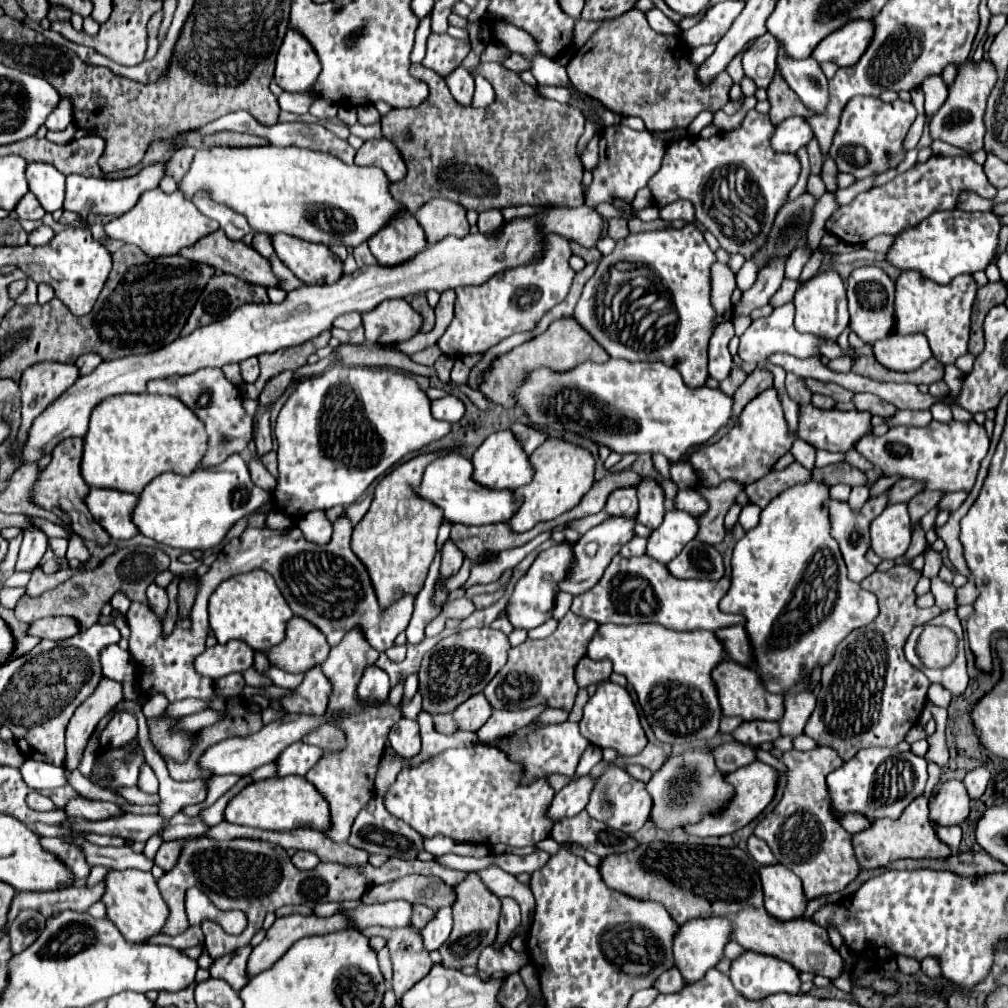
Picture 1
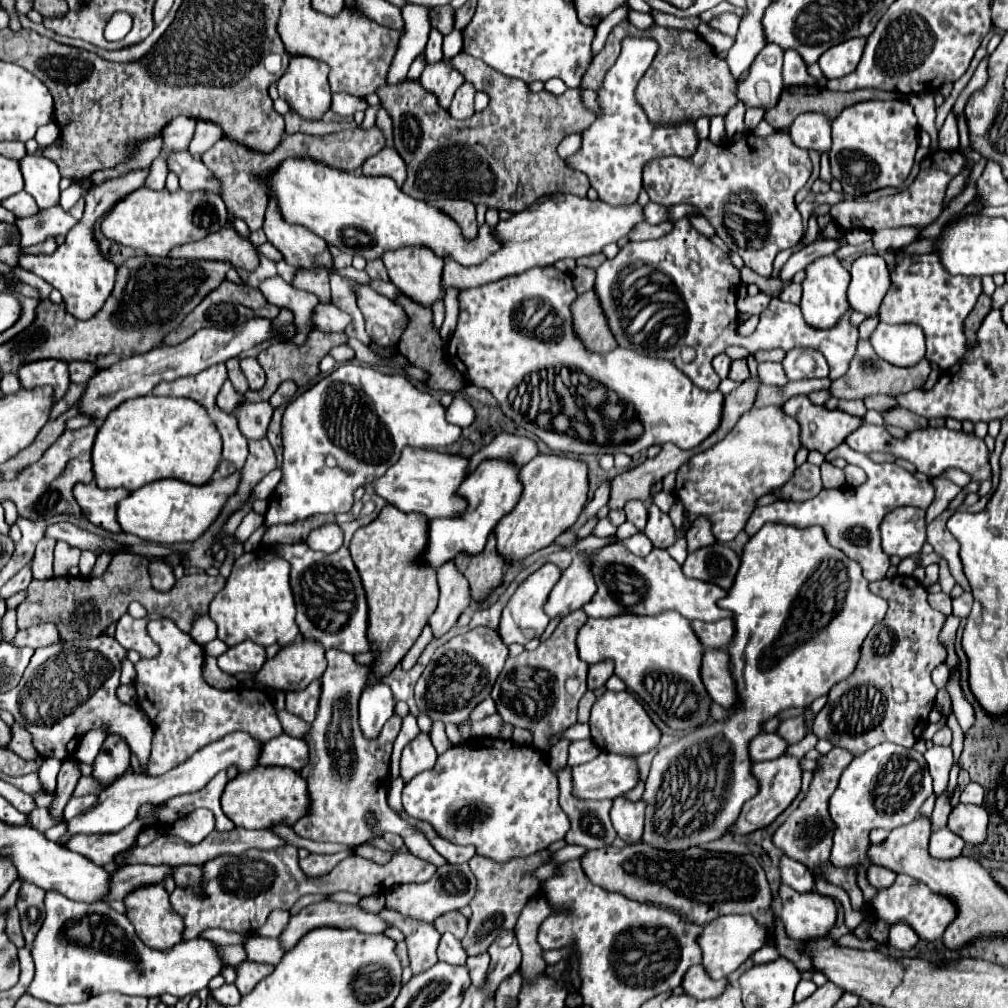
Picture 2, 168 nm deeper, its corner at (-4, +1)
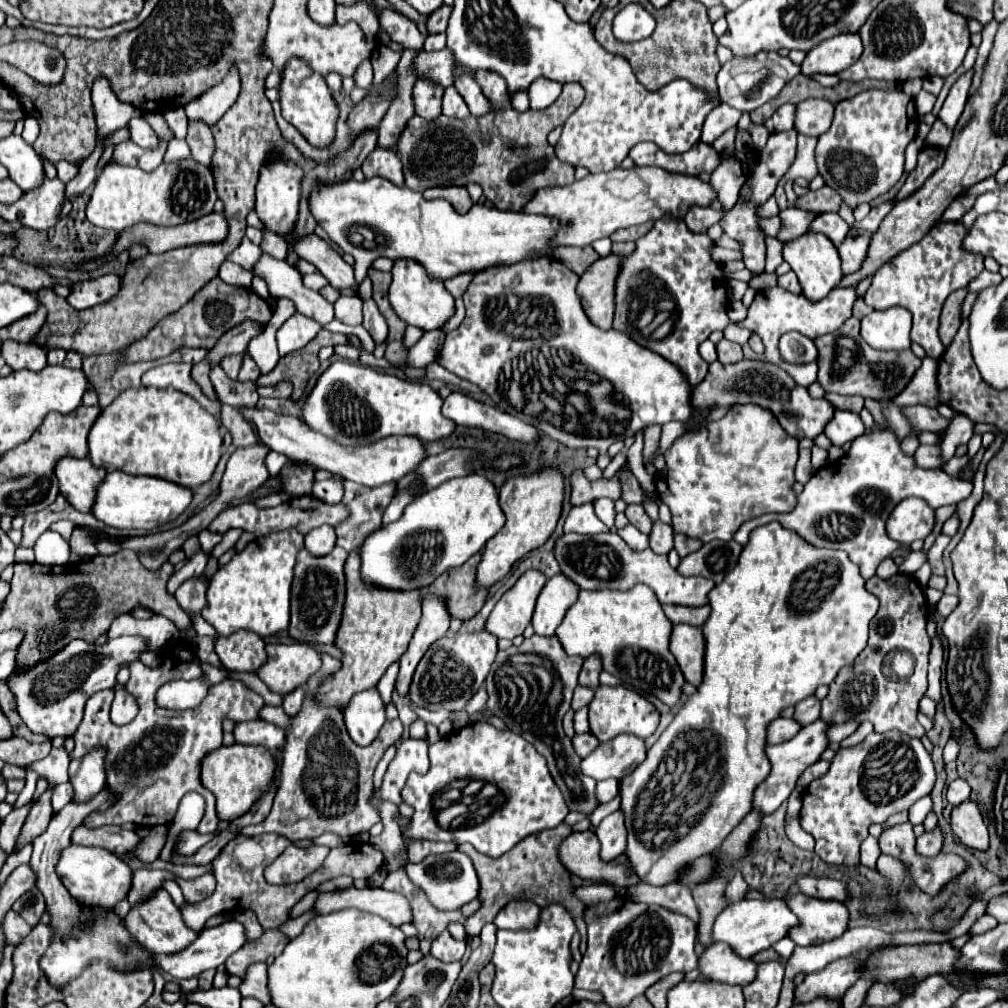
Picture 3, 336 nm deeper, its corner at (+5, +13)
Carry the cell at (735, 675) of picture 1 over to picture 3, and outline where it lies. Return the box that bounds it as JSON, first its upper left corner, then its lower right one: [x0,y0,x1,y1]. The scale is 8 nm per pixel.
[669,623,705,687]

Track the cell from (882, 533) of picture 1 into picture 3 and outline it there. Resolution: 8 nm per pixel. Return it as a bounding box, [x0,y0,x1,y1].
[887,497,935,545]

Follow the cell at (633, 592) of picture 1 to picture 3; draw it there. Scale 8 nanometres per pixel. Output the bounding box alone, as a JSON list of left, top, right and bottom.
[555,533,715,605]

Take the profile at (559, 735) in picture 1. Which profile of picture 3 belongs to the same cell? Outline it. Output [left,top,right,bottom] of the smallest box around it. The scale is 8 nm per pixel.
[573,733,599,757]

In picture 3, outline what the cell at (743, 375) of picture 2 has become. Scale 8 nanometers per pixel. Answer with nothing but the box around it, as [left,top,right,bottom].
[717,339,743,363]

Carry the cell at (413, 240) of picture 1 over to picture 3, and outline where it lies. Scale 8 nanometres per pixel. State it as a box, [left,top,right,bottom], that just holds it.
[389,259,455,333]

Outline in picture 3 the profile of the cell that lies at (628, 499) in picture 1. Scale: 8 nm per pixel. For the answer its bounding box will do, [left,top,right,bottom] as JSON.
[625,505,653,535]

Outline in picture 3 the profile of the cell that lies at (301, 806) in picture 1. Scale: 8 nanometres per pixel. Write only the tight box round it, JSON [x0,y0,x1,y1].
[201,743,275,821]

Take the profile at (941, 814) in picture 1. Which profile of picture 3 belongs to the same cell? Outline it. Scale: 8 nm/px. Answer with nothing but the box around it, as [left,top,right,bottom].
[951,801,989,851]

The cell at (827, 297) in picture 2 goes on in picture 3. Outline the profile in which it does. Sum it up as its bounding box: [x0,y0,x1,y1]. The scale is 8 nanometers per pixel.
[783,231,843,301]

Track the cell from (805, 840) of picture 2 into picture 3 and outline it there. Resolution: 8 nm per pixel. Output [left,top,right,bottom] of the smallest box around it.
[841,723,873,747]

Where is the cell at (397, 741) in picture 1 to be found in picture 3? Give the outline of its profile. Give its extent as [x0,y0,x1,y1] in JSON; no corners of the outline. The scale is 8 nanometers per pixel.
[371,739,429,809]

